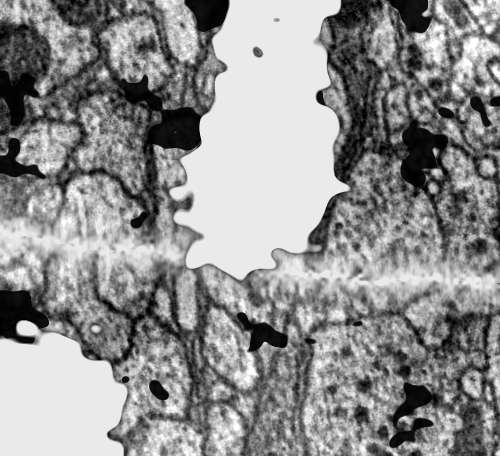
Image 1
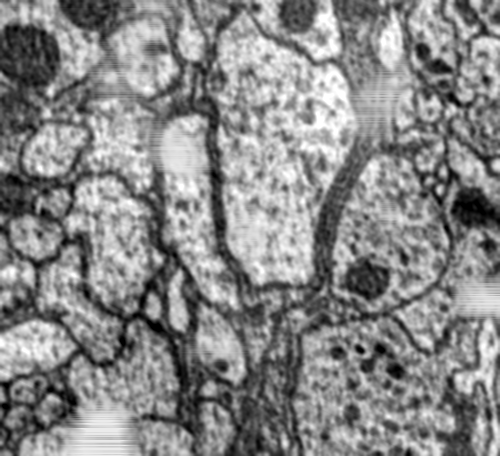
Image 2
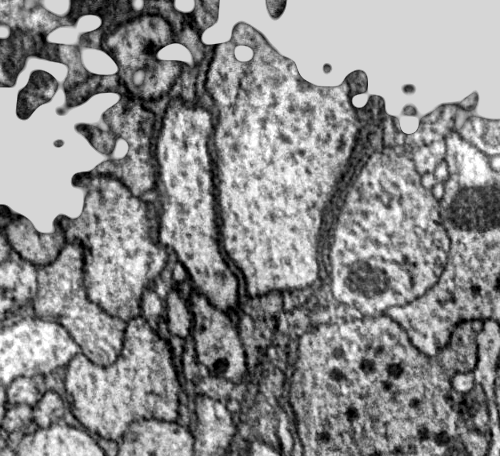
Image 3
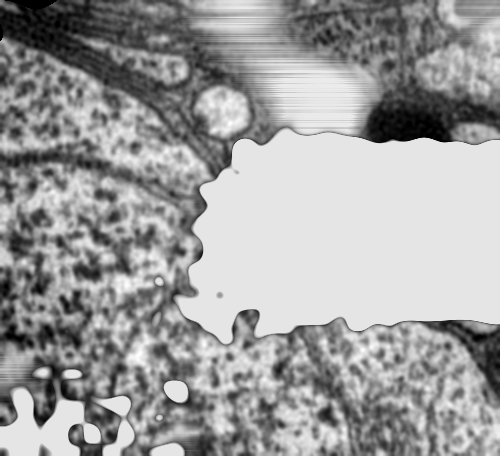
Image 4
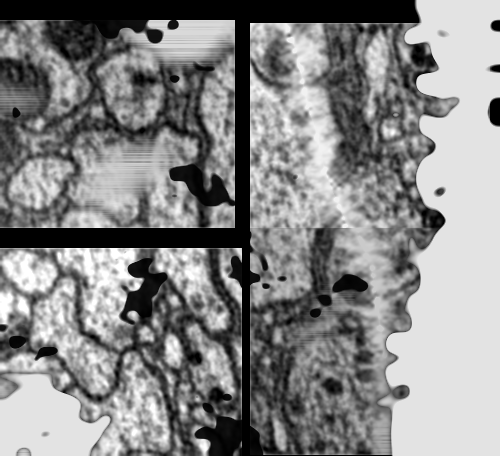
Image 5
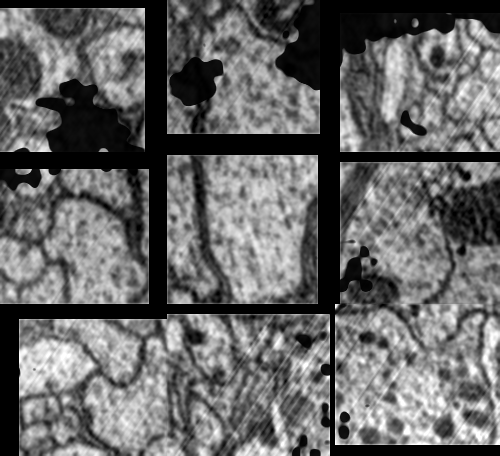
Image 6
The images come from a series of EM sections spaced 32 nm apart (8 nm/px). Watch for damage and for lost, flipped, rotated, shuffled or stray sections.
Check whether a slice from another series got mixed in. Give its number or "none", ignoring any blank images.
4

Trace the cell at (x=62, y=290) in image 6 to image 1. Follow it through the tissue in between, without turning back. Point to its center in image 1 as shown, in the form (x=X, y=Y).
(x=70, y=294)

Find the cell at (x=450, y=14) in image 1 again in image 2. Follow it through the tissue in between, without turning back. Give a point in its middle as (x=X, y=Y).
(x=466, y=25)

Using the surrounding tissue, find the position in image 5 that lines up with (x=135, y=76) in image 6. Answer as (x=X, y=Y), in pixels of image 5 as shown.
(x=145, y=98)

